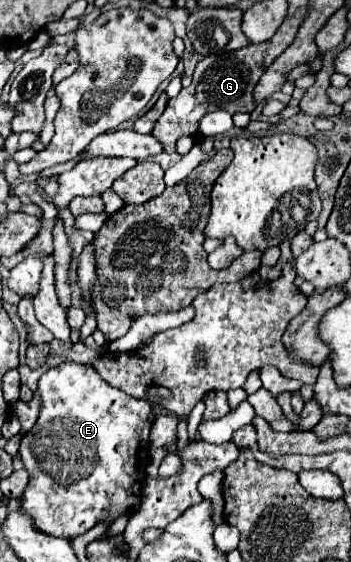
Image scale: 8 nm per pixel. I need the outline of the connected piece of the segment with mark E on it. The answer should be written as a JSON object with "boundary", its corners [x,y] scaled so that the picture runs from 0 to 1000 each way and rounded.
{"boundary":[[[177,646],[137,657],[114,671],[108,696],[120,714],[114,742],[57,788],[57,813],[85,842],[85,859],[57,888],[63,906],[97,923],[97,934],[142,952],[199,959],[199,952],[245,948],[285,923],[330,923],[348,913],[387,909],[399,899],[405,859],[416,852],[410,835],[427,802],[422,770],[444,742],[427,717],[313,689],[285,674],[268,653],[222,646]]]}

